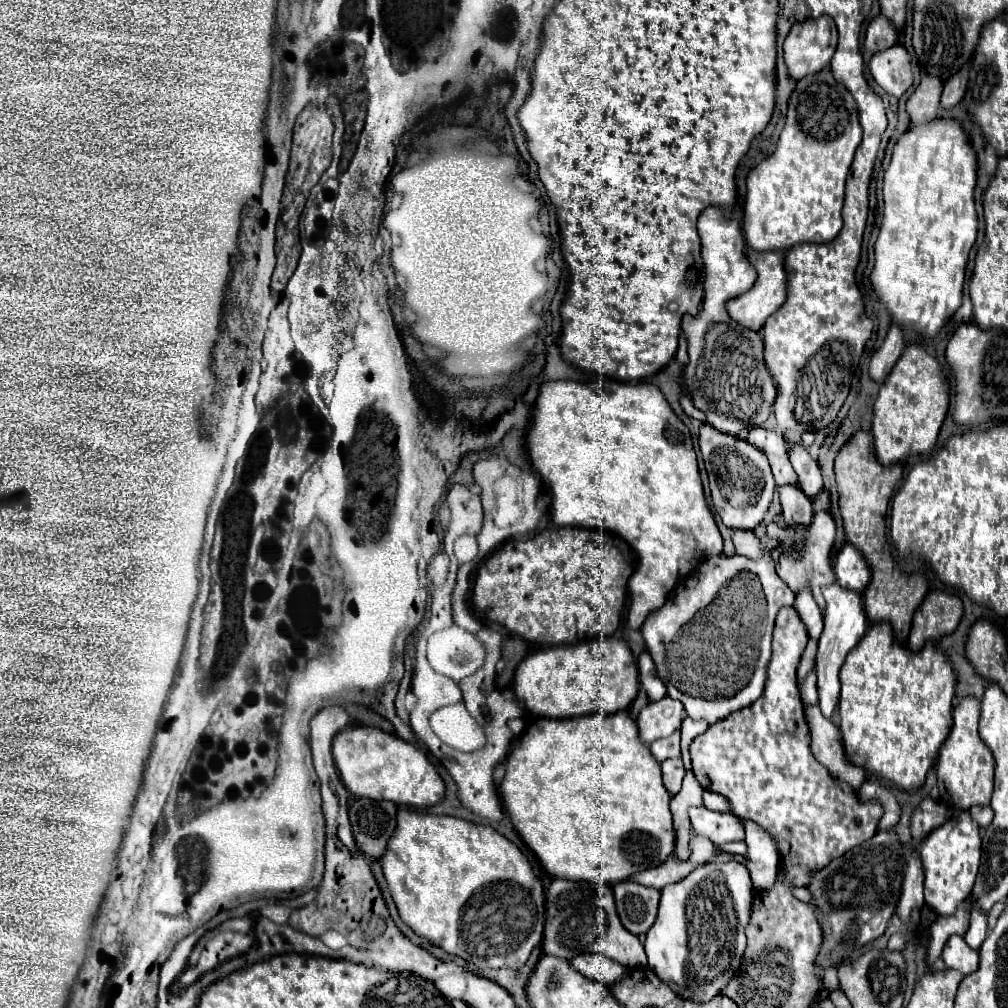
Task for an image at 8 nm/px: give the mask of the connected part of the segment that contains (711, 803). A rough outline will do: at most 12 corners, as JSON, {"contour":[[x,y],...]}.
{"contour":[[705,790],[703,803],[710,810],[729,812],[729,801],[720,794]]}

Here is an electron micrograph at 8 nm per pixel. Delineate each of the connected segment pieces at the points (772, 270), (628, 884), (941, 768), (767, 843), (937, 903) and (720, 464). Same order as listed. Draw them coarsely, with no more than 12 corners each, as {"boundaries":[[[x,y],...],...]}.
{"boundaries":[[[750,251],[750,291],[728,301],[730,317],[762,329],[786,301],[784,251]],[[636,881],[614,885],[616,909],[632,935],[658,913],[660,891]],[[964,697],[938,753],[940,799],[988,805],[994,761],[980,701]],[[744,825],[744,865],[758,889],[772,887],[778,849],[758,825]],[[956,811],[920,845],[926,903],[952,915],[972,891],[982,839]],[[700,427],[712,505],[730,529],[762,523],[776,487],[766,455]]]}

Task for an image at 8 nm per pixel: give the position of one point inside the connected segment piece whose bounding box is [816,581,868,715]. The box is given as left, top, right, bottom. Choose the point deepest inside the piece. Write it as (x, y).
(845, 623)

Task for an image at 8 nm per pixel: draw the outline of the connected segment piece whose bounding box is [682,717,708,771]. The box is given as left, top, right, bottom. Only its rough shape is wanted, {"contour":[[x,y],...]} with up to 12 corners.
{"contour":[[682,721],[682,759],[690,771],[690,741],[708,729],[706,721]]}

